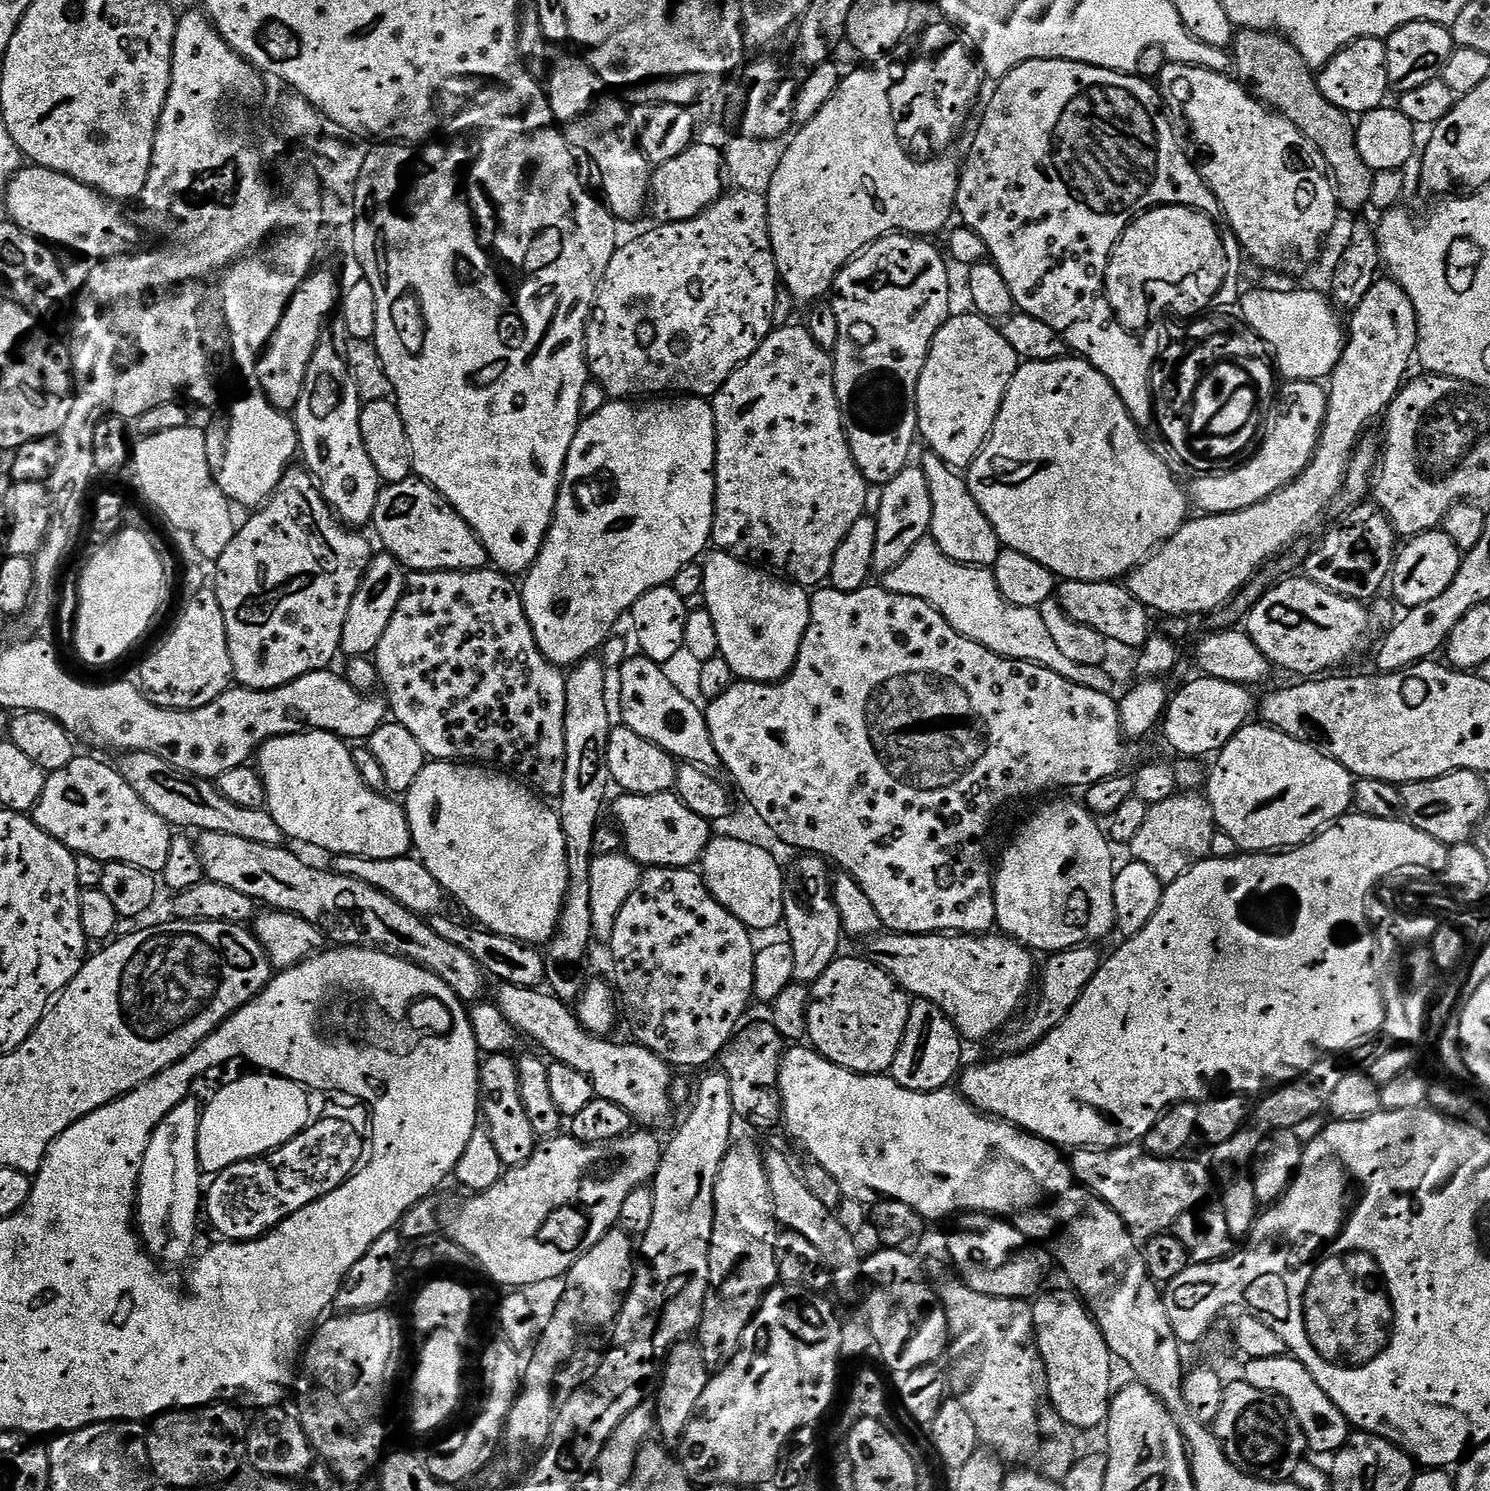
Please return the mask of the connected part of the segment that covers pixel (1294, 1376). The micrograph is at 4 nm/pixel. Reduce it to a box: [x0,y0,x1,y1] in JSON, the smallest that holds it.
[1242,1354,1350,1454]

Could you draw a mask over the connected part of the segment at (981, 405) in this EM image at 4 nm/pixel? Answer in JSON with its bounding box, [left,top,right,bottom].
[916,314,1022,470]

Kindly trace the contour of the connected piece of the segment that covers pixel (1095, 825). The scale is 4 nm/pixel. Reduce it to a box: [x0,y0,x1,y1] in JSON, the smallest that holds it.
[994,800,1117,954]

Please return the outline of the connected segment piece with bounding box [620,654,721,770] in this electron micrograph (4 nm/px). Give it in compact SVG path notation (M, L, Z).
M635 654L620 668L620 712L624 715L623 727L634 730L642 738L654 742L680 762L687 762L697 768L716 770L721 767L718 754L714 750L712 735L708 729L708 717L690 697L676 689L676 684L667 676L665 669L643 654Z

